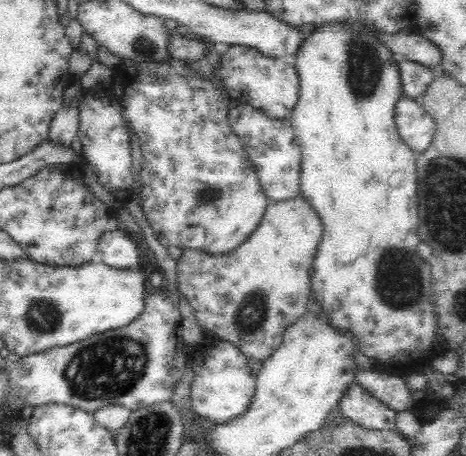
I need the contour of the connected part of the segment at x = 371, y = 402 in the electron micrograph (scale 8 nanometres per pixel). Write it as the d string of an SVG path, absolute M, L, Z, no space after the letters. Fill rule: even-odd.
M351 384L337 409L354 425L373 431L395 430L397 412L361 387Z

